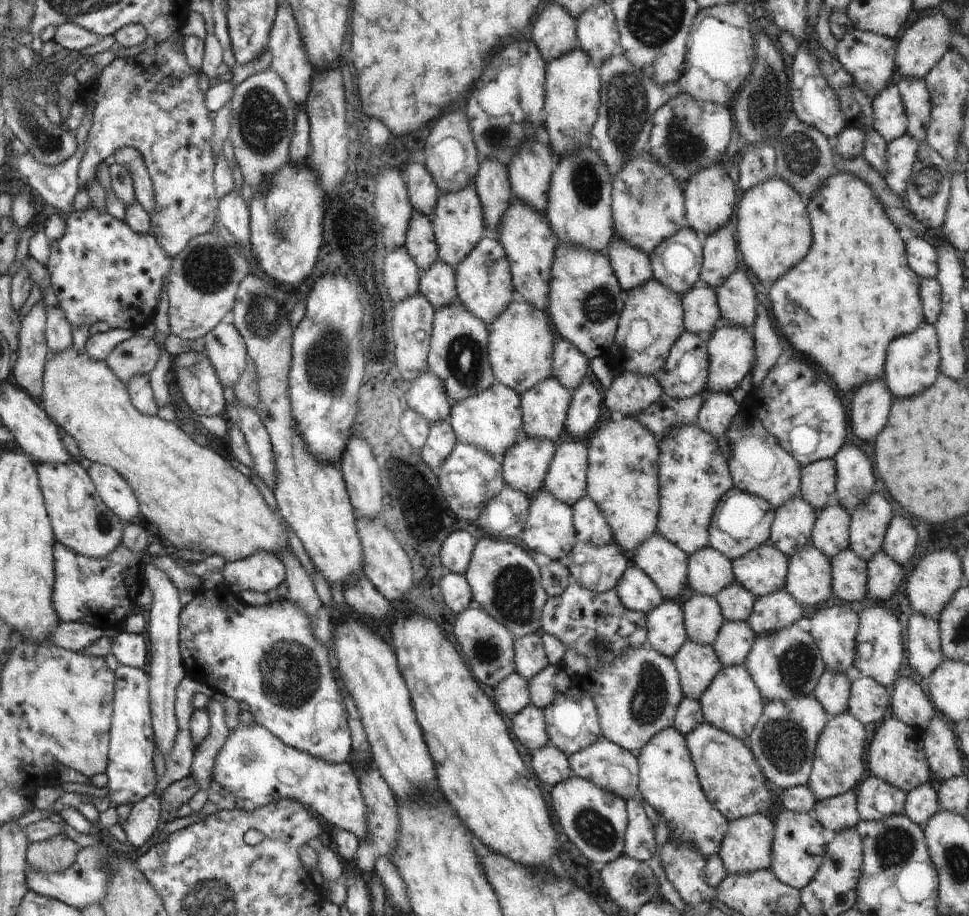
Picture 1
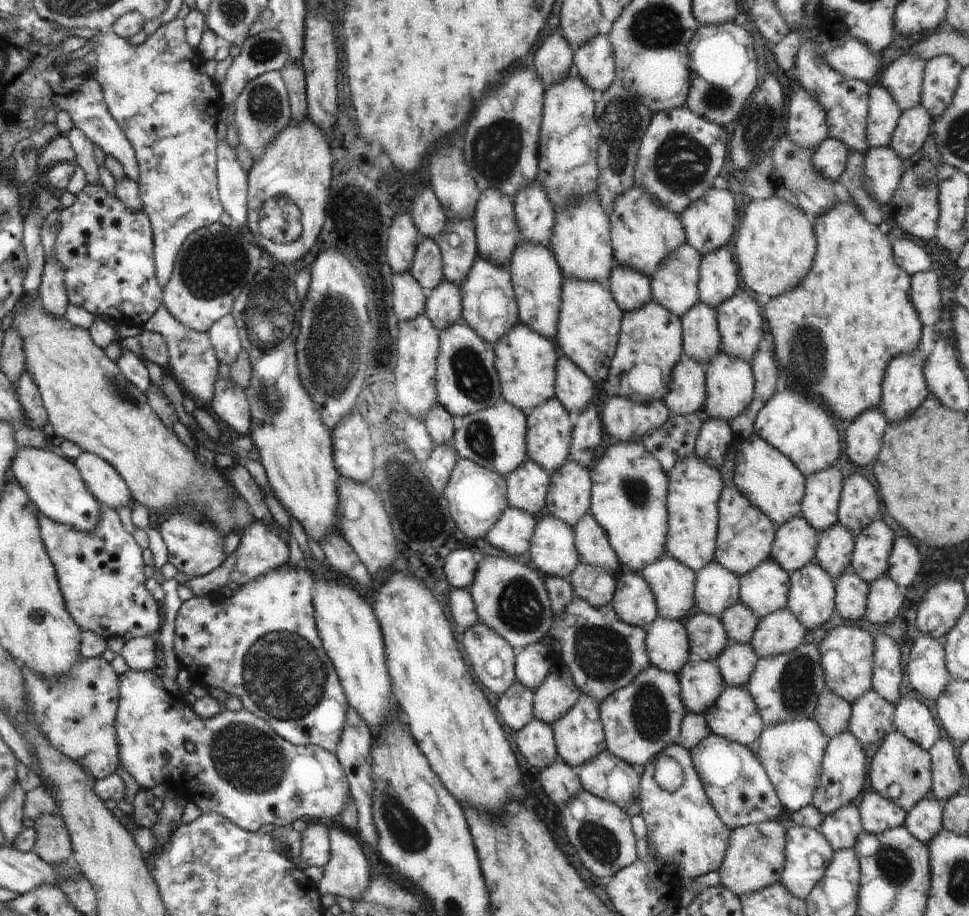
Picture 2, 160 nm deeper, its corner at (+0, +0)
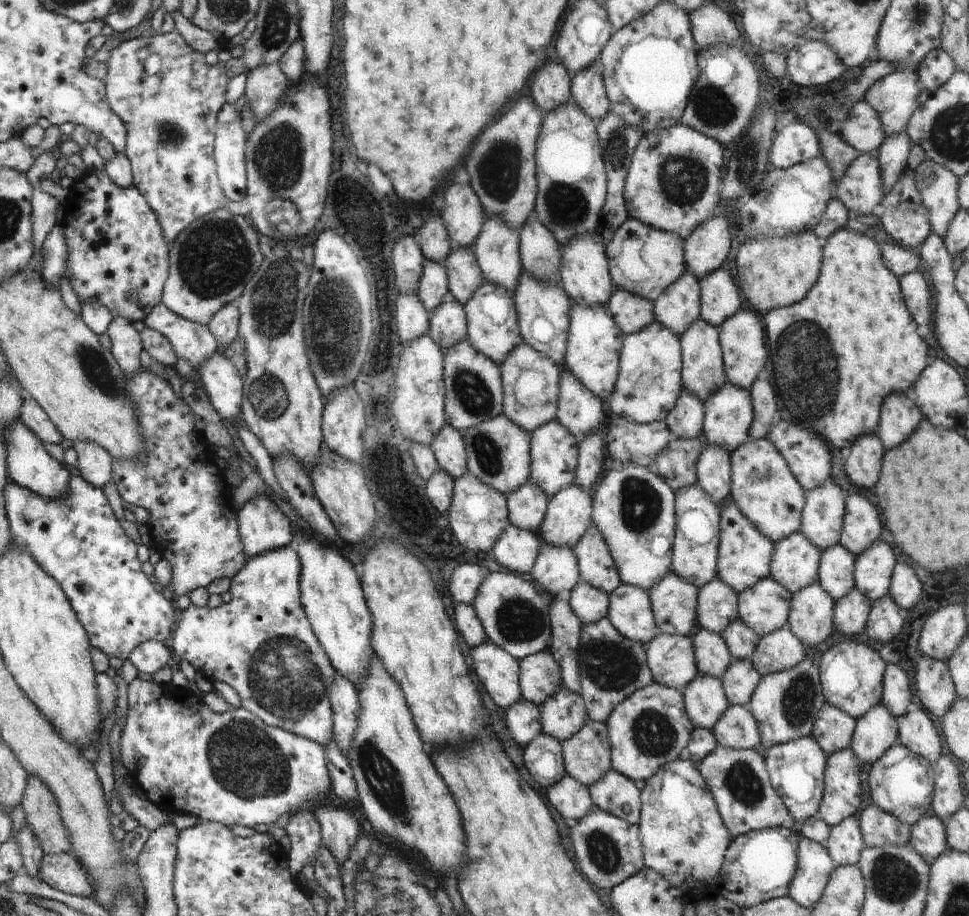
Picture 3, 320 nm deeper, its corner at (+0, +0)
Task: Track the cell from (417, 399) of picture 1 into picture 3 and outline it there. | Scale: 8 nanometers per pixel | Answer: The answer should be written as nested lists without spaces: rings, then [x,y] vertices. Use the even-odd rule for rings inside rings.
[[[443,425],[433,437],[431,452],[438,468],[452,480],[457,480],[466,470],[466,452],[462,435],[452,426]]]

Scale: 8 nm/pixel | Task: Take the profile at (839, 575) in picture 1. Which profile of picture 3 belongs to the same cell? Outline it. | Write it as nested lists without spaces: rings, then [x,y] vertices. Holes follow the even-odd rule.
[[[855,587],[833,605],[832,628],[843,636],[857,636],[865,628],[870,600]]]

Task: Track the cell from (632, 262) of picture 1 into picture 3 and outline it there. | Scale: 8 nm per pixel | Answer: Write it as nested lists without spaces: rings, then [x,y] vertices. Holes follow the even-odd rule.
[[[615,288],[604,306],[604,311],[615,321],[622,336],[640,331],[654,321],[652,304],[637,295]]]

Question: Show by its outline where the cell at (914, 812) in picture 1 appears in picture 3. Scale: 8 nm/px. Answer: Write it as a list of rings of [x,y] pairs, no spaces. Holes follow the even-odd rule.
[[[933,814],[909,825],[909,844],[927,864],[947,850],[944,824]]]

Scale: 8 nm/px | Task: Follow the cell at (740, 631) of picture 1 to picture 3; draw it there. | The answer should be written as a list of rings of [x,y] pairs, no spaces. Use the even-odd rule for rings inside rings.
[[[732,659],[720,676],[720,683],[728,704],[747,707],[759,679],[759,673],[749,660]]]

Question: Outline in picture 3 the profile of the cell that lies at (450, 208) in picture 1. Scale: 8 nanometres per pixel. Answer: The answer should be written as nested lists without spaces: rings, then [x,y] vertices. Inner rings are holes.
[[[452,246],[454,251],[443,260],[449,297],[463,306],[482,283],[482,274],[471,248]]]

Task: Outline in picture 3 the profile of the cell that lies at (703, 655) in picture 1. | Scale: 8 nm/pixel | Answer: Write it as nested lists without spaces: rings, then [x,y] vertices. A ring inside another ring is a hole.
[[[697,673],[681,690],[685,716],[693,729],[710,731],[729,705],[719,679]]]

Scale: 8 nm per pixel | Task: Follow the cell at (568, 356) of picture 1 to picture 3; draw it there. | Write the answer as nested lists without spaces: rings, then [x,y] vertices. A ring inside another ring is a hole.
[[[561,369],[558,382],[558,397],[554,420],[565,427],[575,438],[593,433],[599,424],[605,423],[605,405],[589,392],[569,371]]]

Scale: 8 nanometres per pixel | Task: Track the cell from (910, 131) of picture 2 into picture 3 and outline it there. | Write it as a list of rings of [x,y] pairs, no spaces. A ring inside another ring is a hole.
[[[903,132],[885,137],[876,148],[883,195],[892,189],[899,175],[907,168],[906,156],[910,144],[910,138]]]

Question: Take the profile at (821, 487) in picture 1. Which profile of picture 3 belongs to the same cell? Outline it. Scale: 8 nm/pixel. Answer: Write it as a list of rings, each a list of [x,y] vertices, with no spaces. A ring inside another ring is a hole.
[[[830,480],[804,492],[798,532],[819,552],[838,544],[842,529],[845,494]]]

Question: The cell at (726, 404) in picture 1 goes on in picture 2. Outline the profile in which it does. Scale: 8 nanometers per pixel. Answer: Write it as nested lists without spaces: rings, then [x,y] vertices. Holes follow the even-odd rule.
[[[721,419],[705,420],[694,442],[694,454],[717,469],[723,462],[723,456],[733,440],[728,422]]]

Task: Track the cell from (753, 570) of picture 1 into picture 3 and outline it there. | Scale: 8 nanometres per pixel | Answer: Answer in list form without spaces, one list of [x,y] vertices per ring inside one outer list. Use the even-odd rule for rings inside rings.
[[[769,576],[737,595],[736,616],[758,637],[787,626],[789,594]]]

